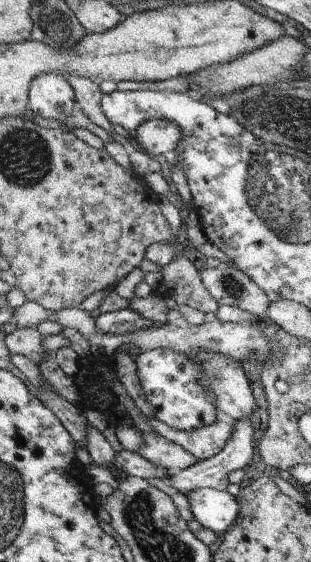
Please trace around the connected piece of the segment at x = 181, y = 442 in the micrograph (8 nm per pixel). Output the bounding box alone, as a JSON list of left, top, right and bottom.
[145,416,232,461]

